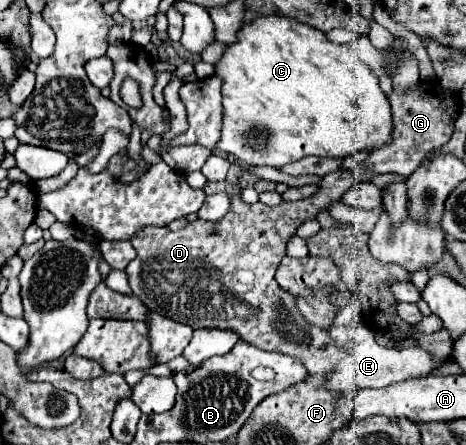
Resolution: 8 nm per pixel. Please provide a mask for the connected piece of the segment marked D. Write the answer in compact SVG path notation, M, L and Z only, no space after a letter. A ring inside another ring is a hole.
M337 170L337 172L331 172L321 178L321 184L319 184L319 190L315 196L297 200L297 202L281 202L279 206L271 208L261 202L245 204L241 200L241 188L227 180L207 182L203 186L203 192L207 196L217 194L217 192L229 194L229 198L231 198L229 212L219 222L195 220L177 232L171 232L167 228L157 228L157 226L143 228L131 240L133 248L137 250L137 258L133 262L129 262L129 266L125 270L129 276L129 286L133 290L133 296L137 296L149 310L153 310L165 318L173 318L175 322L185 322L191 328L235 330L241 336L241 340L251 342L253 346L257 346L261 350L281 352L281 354L289 354L289 356L303 360L303 364L307 366L307 370L311 374L329 374L329 370L333 370L333 366L341 358L345 358L345 354L349 354L351 346L339 346L329 338L327 330L309 326L301 318L293 296L289 292L281 290L279 284L275 282L275 270L277 270L281 258L285 256L287 240L291 236L295 236L299 224L303 224L305 220L317 218L317 214L321 210L329 210L337 200L341 200L345 190L349 190L353 184L355 184L353 172Z

